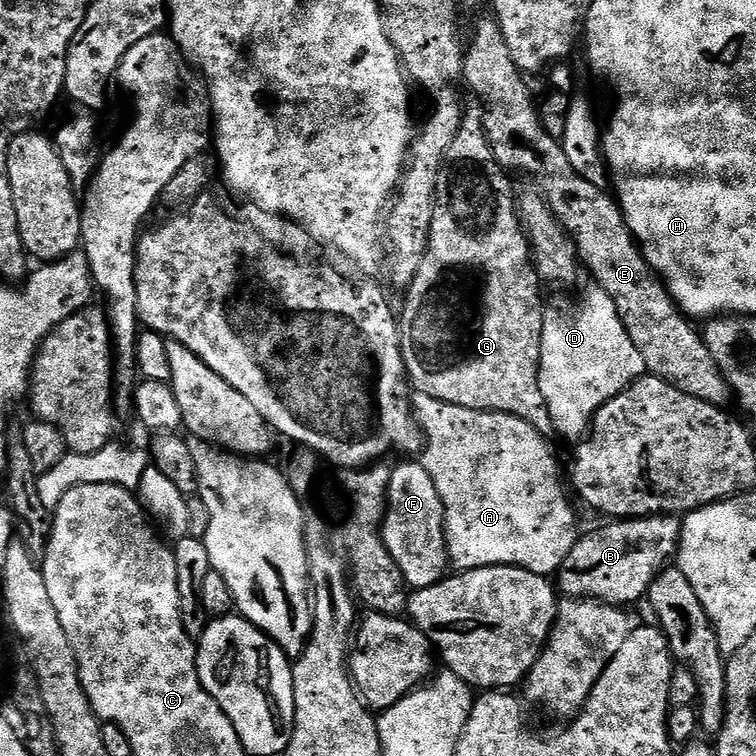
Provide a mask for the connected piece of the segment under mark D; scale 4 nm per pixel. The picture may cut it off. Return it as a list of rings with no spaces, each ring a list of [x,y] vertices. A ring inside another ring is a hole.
[[[592,286],[576,308],[564,304],[545,311],[538,382],[550,410],[553,431],[570,443],[582,440],[597,410],[610,398],[625,392],[645,372],[642,354],[630,340],[618,316],[618,306],[614,306],[614,298],[606,290]]]

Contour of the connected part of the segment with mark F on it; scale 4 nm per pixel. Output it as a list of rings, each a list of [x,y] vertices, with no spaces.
[[[423,463],[400,464],[392,472],[392,477],[386,480],[386,511],[382,521],[382,535],[384,545],[390,550],[394,562],[398,562],[398,570],[402,570],[404,583],[409,589],[415,590],[434,586],[444,579],[449,571],[448,547],[446,546],[446,534],[444,533],[444,507],[438,498],[438,490],[426,474]]]

